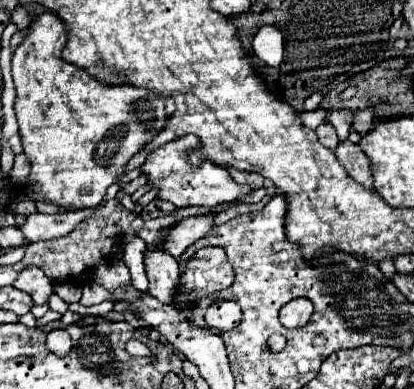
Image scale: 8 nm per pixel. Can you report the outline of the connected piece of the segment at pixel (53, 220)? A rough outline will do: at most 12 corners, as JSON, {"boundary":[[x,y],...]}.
{"boundary":[[87,211],[33,213],[19,227],[25,241],[67,235]]}

